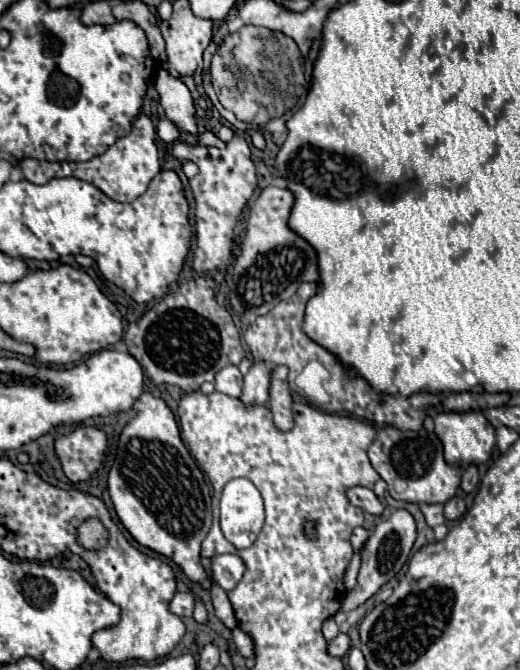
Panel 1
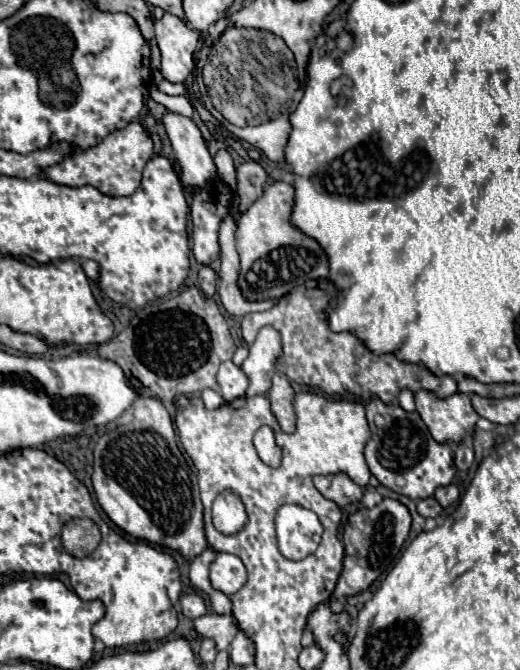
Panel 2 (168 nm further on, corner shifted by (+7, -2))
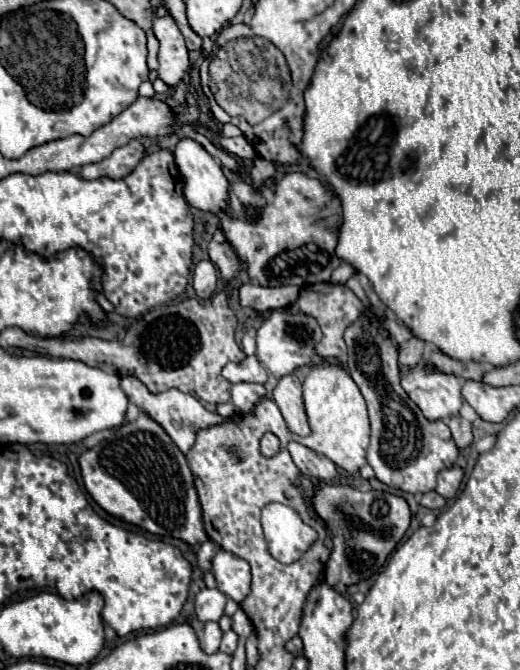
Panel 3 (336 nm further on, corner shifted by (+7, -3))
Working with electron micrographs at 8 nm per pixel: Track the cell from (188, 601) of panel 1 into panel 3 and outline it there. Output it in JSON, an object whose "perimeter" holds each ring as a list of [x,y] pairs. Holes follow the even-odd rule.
{"perimeter":[[[216,587],[214,589],[202,589],[198,595],[196,595],[196,601],[194,601],[194,609],[196,609],[196,617],[202,621],[202,623],[208,623],[208,621],[218,621],[224,613],[224,605],[226,605],[226,595],[220,593]]]}

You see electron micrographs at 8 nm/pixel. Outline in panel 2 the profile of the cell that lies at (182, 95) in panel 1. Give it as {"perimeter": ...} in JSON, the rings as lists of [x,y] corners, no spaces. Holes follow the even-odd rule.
{"perimeter":[[[174,112],[164,116],[164,126],[174,148],[174,158],[182,170],[180,180],[184,188],[204,188],[208,180],[218,180],[214,160],[198,126],[190,118]]]}

